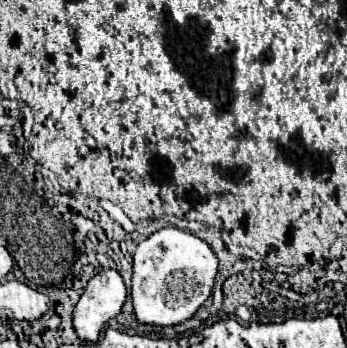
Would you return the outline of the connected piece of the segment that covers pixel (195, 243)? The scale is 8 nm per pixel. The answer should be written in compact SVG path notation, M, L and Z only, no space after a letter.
M162 228L142 240L134 256L132 300L136 318L142 324L176 326L194 316L194 312L210 298L218 258L214 250L200 238L180 228Z

